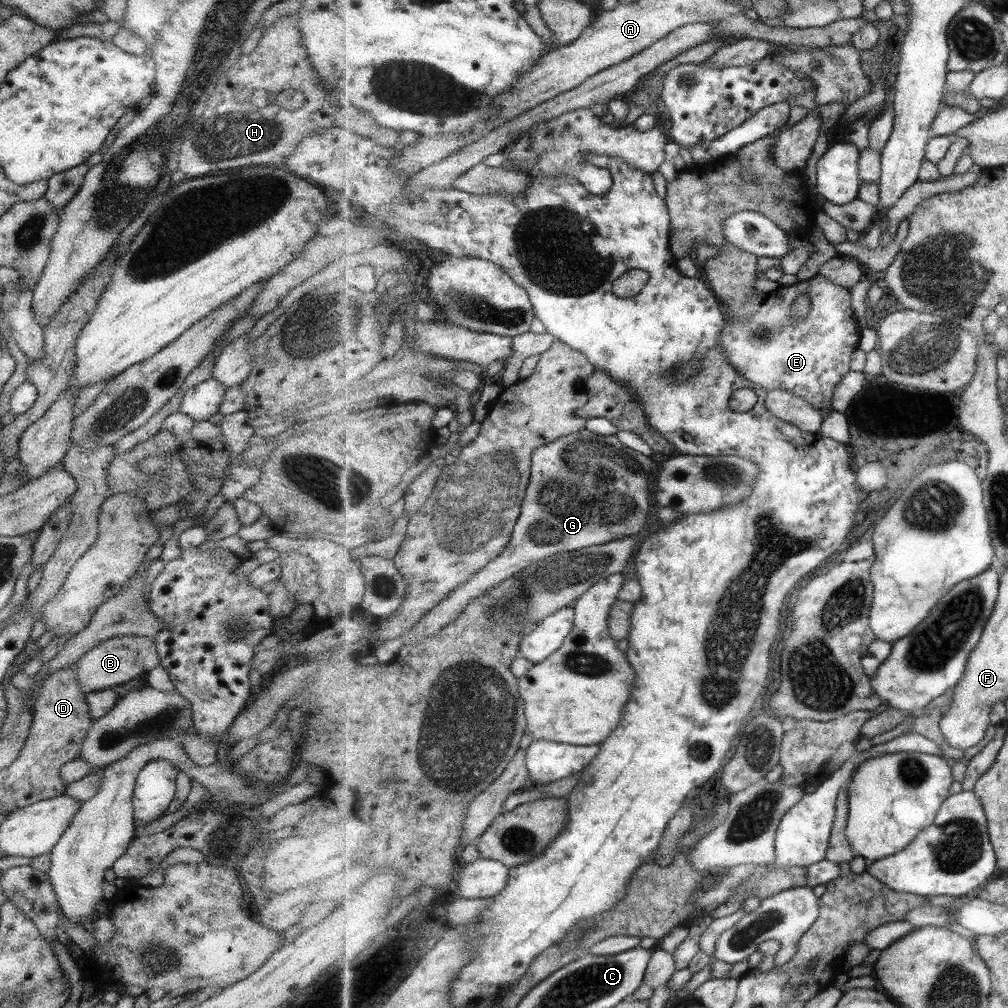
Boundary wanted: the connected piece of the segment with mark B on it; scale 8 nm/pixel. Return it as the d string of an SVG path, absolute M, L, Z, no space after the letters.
M131 635L113 637L97 644L77 660L75 680L85 695L141 678L159 664L153 638Z

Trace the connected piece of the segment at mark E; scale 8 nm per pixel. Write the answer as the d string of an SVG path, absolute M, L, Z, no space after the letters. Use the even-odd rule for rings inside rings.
M819 273L811 280L798 281L788 287L779 286L777 290L765 295L765 305L752 316L730 316L729 324L720 334L720 345L728 359L741 376L752 380L771 392L777 388L789 390L793 394L809 401L815 408L831 408L834 394L841 381L851 372L853 352L861 342L860 321L855 317L851 304L851 290ZM799 296L811 300L811 311L800 320L792 320L793 304Z

